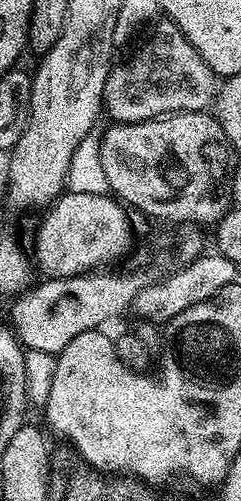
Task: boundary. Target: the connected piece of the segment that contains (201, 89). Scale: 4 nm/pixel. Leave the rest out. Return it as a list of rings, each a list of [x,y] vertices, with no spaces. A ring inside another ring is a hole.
[[[162,20],[157,26],[158,31],[123,66],[111,69],[104,84],[102,105],[114,122],[147,122],[168,114],[193,114],[213,103],[220,82],[212,68],[173,22]]]

